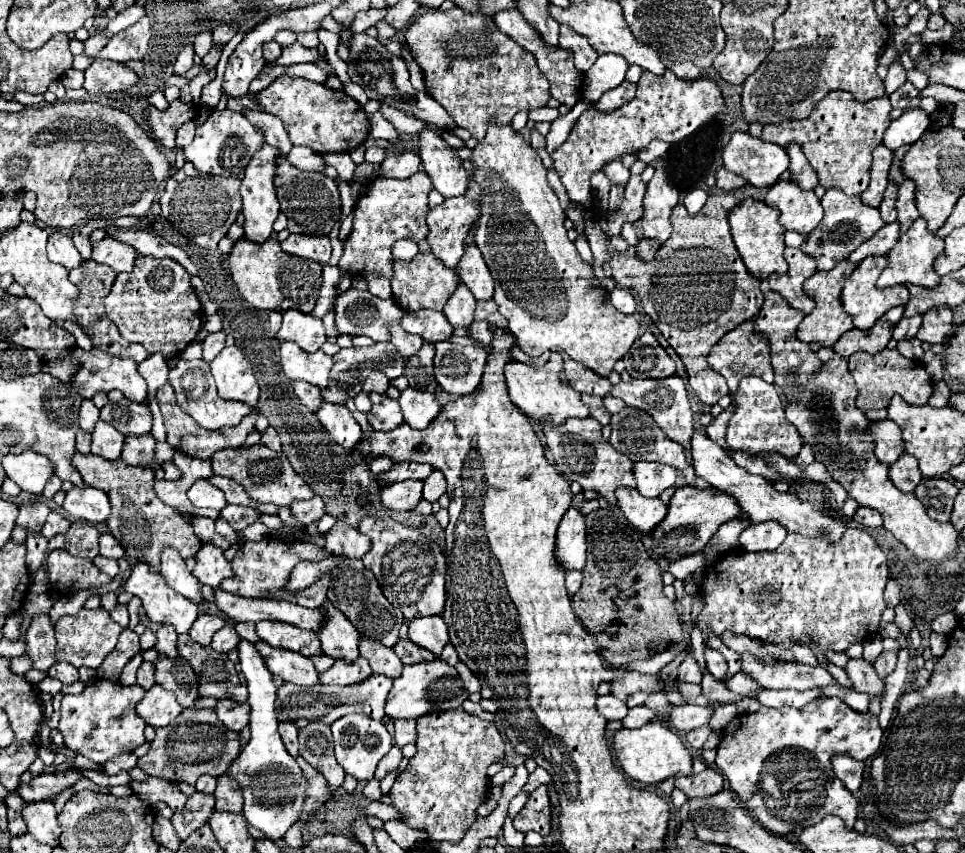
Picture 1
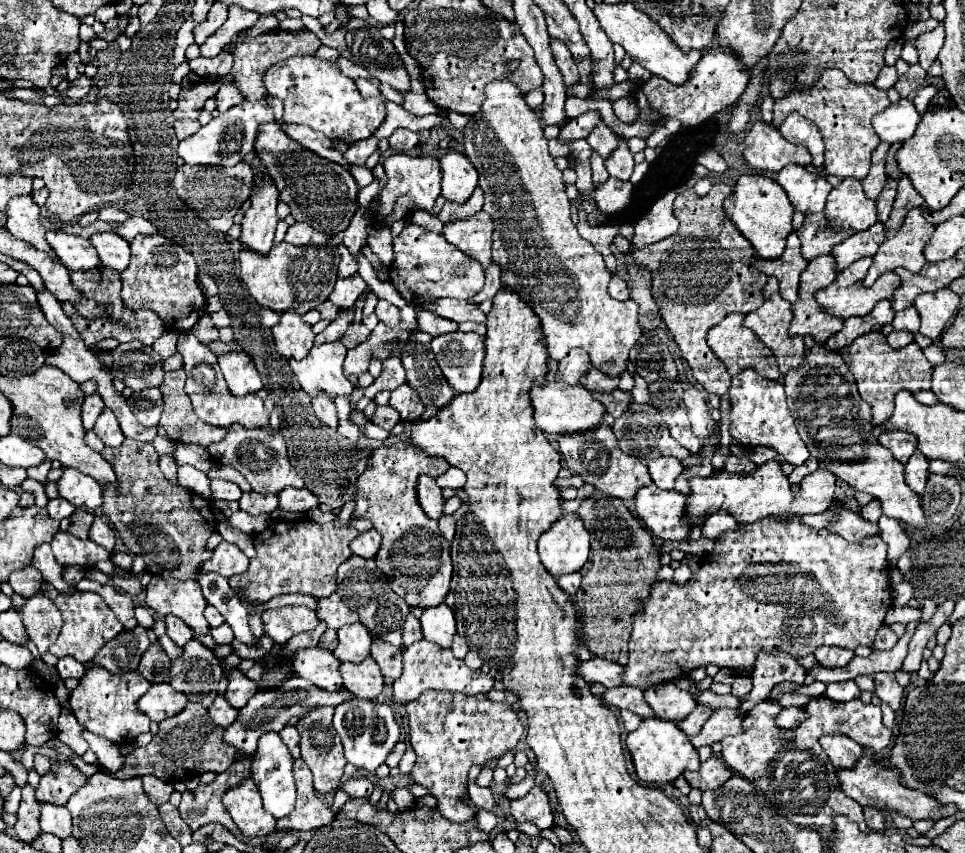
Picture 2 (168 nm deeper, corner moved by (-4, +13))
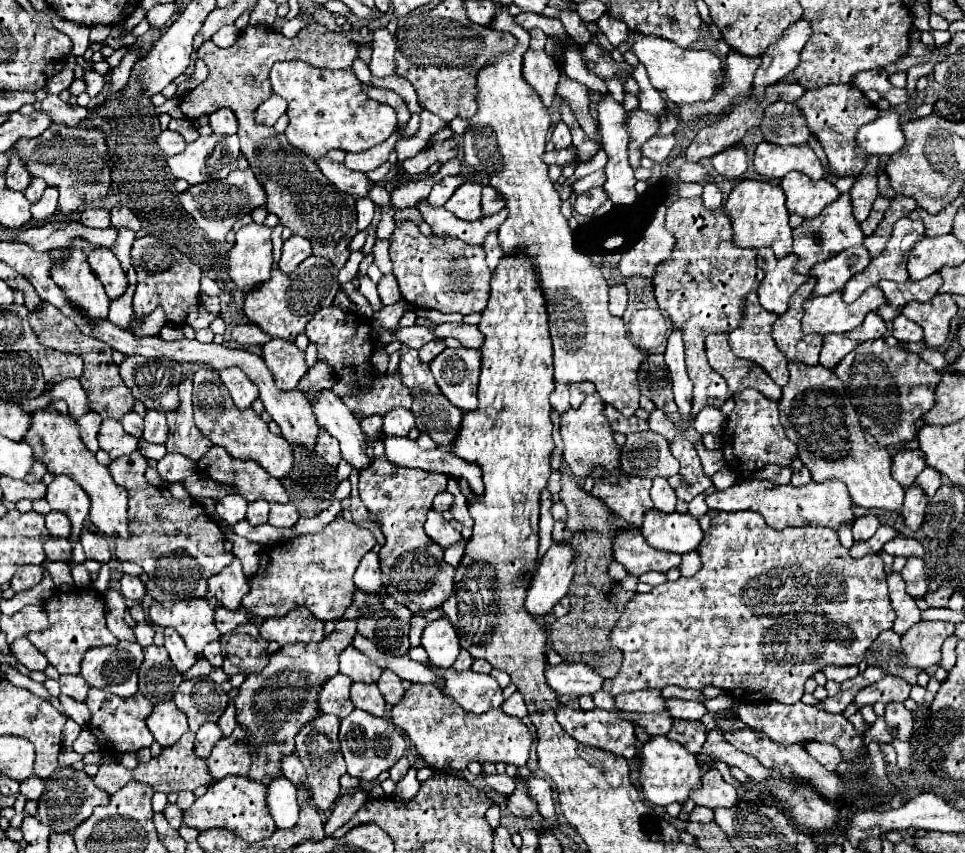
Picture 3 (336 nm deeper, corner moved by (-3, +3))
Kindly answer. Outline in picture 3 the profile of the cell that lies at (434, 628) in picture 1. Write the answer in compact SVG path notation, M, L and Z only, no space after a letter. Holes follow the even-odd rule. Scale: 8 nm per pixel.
M438 618L426 626L422 634L422 646L428 652L430 664L436 668L450 668L460 654L458 634L448 618Z

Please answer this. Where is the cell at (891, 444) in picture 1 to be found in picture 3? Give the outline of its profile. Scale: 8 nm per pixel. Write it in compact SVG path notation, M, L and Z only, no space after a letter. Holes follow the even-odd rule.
M902 450L892 458L892 478L908 488L916 476L926 468L926 458L922 450Z

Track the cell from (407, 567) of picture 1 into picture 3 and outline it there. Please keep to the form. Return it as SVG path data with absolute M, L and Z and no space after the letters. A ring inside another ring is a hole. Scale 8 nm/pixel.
M386 456L374 458L372 466L360 474L360 498L370 512L378 514L382 532L386 536L386 544L378 554L382 578L384 578L384 590L398 604L404 604L412 612L426 612L426 610L438 608L454 592L454 568L444 562L444 550L440 550L440 546L436 546L424 532L424 522L426 522L428 510L432 508L432 500L436 494L446 490L446 482L448 478L444 478L444 474L432 474L416 468L402 468L388 462Z

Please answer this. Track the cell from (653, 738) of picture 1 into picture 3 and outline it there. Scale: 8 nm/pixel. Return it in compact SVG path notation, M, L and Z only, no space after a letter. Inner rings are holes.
M654 736L642 748L642 766L640 766L640 784L644 798L656 806L668 806L672 802L684 804L692 788L700 788L702 768L682 744L670 742L666 736Z

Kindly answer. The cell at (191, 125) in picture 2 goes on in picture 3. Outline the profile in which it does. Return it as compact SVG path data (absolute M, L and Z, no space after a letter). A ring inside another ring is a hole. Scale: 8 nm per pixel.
M164 130L158 134L156 138L158 142L158 148L164 156L174 156L174 154L180 154L184 148L186 148L186 142L184 138L178 134L178 132L172 132L172 130Z

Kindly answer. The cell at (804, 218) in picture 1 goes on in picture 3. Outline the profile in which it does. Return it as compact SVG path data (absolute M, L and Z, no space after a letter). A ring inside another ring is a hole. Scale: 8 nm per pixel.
M788 172L782 178L782 188L786 194L788 212L800 214L804 218L816 218L828 204L832 204L840 196L832 182L814 182L800 172Z

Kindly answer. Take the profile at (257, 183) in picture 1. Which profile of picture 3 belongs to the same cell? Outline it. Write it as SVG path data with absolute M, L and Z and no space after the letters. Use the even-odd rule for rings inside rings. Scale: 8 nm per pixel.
M250 224L236 232L236 244L228 254L228 276L244 294L254 292L270 278L272 268L272 230Z

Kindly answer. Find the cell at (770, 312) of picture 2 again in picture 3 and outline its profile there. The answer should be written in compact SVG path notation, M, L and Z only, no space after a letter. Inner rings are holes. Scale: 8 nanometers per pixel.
M750 292L744 300L744 314L742 314L742 322L736 330L732 330L728 334L728 342L732 352L742 358L742 360L750 360L754 364L758 364L778 386L786 386L788 384L788 360L784 358L784 354L780 354L780 350L776 348L776 344L772 342L772 322L776 320L776 314L768 314L760 302L758 302L758 294Z

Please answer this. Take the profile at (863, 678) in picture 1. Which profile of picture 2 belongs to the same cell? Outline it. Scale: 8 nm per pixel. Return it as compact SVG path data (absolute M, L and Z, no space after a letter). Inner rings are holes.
M877 672L877 674L873 674L873 680L875 680L875 696L879 696L893 710L897 710L901 706L901 700L903 700L903 692L905 690L897 684L895 674Z

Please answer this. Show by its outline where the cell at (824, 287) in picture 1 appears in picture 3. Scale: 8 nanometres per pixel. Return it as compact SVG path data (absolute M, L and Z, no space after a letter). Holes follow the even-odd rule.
M808 278L806 284L802 284L792 296L790 296L790 308L778 320L772 324L772 338L780 352L786 354L788 362L802 362L808 366L818 364L820 348L824 342L824 336L808 334L804 336L800 330L800 318L802 318L802 302L808 300L808 296L814 290L814 278Z

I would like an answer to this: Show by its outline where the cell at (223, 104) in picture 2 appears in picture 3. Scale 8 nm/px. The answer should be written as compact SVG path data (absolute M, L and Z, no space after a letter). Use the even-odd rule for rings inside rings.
M218 110L216 114L210 114L210 126L214 134L236 134L238 130L238 122L236 116L232 116L230 110Z

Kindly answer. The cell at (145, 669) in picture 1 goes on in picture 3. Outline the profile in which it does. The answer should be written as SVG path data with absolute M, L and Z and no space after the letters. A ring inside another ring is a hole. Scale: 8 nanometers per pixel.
M164 646L144 648L144 662L138 670L138 690L154 704L170 700L182 684L182 676L172 666Z

